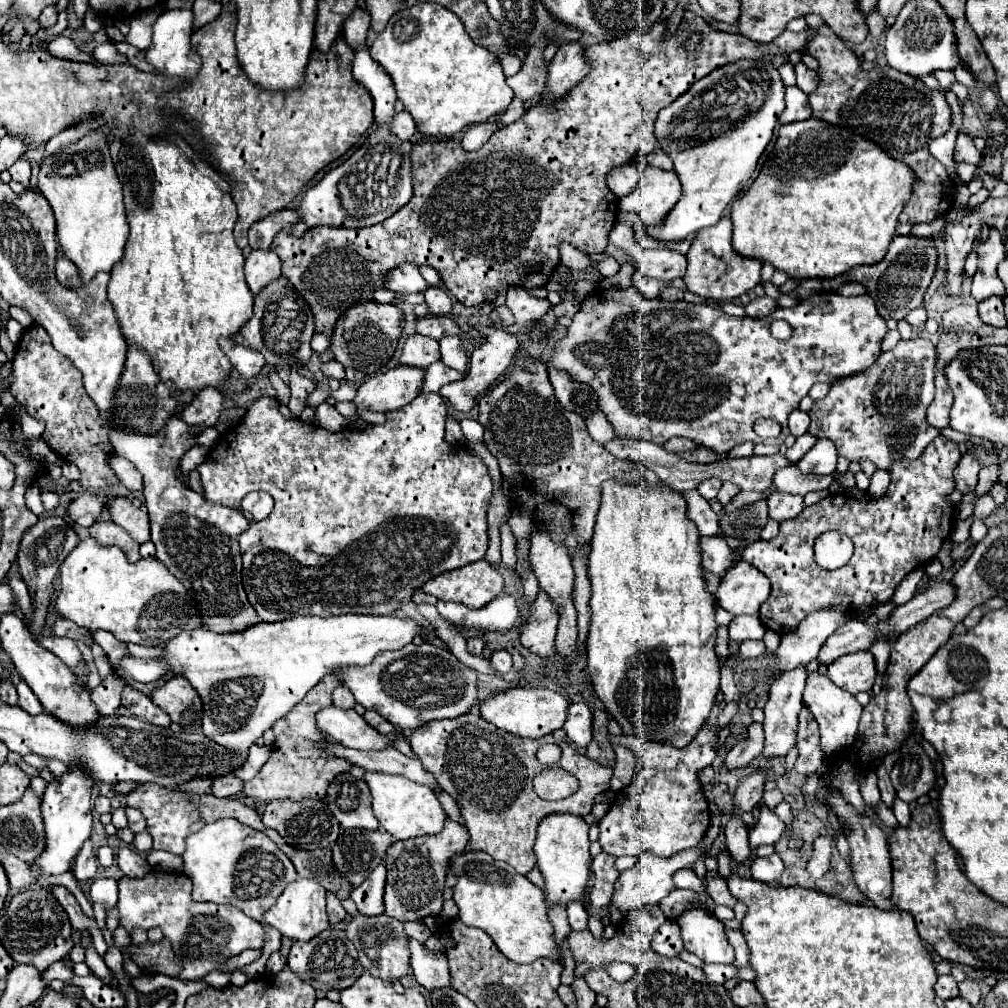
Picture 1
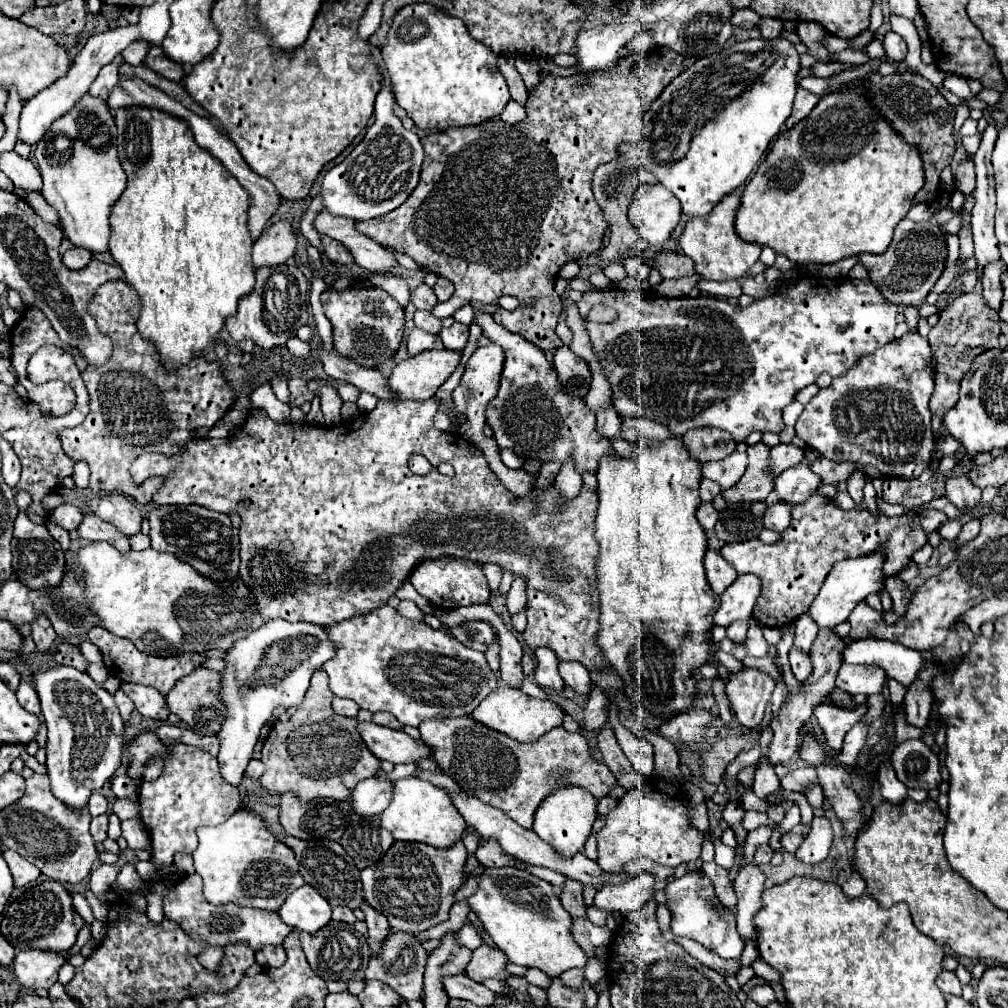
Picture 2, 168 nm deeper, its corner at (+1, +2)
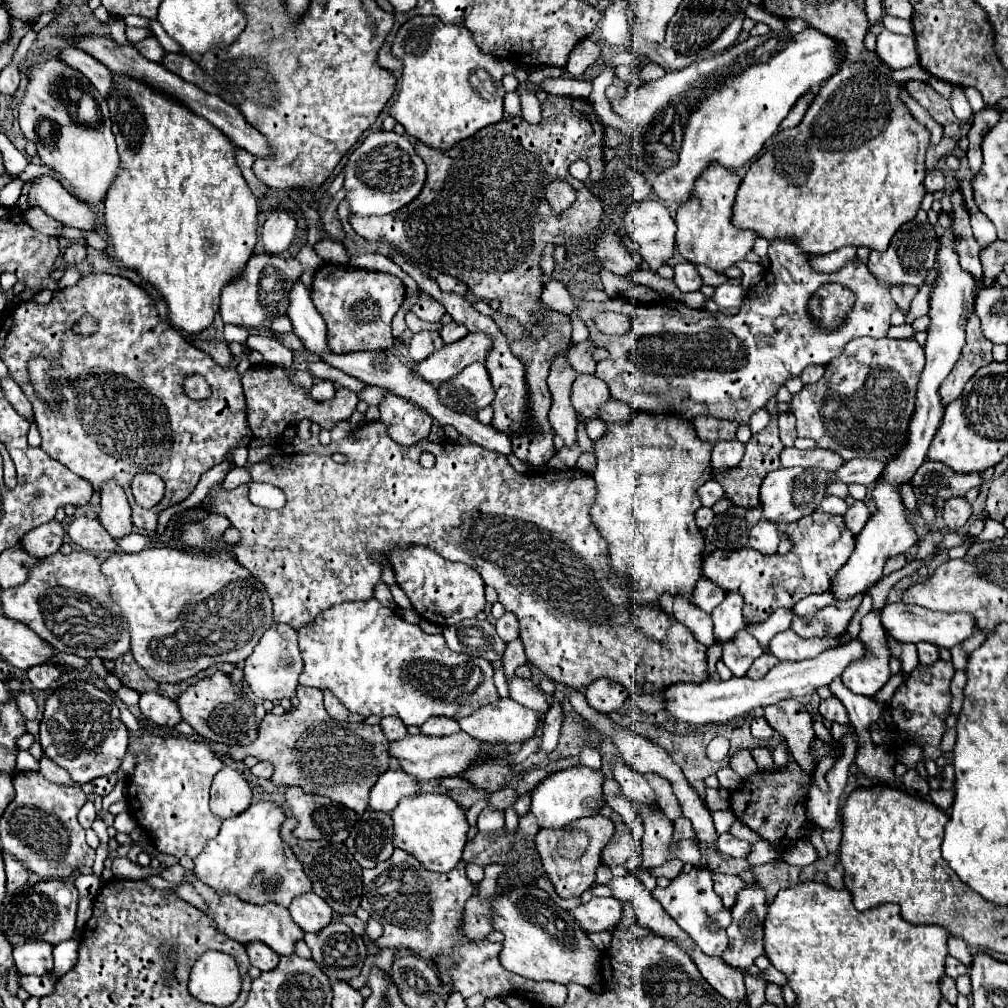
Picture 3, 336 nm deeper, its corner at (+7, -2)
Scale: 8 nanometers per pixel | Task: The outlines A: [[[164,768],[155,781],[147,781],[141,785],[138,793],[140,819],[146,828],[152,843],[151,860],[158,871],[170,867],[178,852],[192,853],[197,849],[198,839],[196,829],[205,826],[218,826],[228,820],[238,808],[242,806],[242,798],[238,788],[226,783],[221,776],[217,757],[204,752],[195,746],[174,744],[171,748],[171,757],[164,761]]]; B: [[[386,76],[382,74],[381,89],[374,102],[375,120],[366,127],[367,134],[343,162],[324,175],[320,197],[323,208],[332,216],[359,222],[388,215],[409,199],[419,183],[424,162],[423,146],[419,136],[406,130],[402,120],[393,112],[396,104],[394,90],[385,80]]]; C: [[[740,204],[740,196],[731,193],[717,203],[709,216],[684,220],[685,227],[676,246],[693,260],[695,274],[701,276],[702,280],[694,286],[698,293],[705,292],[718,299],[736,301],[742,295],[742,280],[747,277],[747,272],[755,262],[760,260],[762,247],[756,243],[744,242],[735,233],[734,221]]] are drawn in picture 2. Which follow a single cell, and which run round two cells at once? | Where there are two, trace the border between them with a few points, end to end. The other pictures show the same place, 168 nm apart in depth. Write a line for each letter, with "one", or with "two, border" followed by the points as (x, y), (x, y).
A: one
B: one
C: two, border (702, 279), (717, 281), (737, 279), (741, 281)

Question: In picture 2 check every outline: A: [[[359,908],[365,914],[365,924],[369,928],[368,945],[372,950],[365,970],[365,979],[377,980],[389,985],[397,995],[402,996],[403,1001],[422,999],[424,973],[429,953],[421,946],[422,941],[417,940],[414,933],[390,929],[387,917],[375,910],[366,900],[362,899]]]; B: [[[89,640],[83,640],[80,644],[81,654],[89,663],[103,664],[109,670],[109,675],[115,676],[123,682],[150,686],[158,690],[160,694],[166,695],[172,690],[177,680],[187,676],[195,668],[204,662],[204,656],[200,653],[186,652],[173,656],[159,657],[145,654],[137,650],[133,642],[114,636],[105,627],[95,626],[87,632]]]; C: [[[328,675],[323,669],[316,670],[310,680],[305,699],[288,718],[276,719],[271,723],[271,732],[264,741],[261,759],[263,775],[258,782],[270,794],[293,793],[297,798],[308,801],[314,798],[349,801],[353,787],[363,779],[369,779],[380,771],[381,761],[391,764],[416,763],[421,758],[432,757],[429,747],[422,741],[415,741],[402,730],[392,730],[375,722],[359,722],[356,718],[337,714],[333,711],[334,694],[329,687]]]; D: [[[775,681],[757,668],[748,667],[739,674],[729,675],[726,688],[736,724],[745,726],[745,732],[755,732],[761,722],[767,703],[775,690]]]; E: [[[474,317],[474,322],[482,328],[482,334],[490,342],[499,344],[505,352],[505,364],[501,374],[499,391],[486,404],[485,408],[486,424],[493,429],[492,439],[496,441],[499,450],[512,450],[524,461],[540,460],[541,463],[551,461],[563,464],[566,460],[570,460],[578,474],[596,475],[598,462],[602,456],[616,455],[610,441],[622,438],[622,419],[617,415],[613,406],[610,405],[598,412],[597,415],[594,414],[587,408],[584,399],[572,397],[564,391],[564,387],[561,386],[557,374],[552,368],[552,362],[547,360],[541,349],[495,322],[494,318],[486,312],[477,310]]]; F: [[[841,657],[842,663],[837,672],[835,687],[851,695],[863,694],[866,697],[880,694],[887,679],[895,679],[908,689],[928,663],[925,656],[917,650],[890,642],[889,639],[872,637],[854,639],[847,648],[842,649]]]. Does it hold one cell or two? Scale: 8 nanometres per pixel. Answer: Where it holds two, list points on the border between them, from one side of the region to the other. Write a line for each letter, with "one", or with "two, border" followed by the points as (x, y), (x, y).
A: two, border (389, 928), (378, 949), (372, 953)
B: two, border (88, 640), (98, 647), (104, 662)
C: two, border (357, 720), (355, 728), (362, 742), (380, 761)
D: one
E: two, border (596, 415), (595, 429), (603, 437), (610, 440)
F: two, border (842, 661), (876, 664), (885, 673), (887, 678)

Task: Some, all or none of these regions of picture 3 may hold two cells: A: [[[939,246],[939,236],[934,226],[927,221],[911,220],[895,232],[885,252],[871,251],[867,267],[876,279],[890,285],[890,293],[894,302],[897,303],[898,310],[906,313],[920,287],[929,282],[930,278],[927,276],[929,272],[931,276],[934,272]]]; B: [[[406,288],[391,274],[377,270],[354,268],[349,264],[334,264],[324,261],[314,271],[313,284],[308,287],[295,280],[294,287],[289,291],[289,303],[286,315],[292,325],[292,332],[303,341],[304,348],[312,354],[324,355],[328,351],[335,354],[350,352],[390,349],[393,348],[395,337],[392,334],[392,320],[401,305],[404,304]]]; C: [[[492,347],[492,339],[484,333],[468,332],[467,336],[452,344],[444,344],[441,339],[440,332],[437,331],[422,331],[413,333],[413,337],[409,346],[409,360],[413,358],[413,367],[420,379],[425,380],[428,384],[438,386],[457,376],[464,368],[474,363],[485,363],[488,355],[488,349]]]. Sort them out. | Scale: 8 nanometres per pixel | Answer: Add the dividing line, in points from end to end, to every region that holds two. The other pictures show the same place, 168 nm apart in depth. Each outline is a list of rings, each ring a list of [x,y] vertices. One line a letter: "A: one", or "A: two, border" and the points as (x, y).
A: two, border (890, 285), (907, 283), (919, 287)
B: two, border (310, 287), (310, 299), (313, 307), (324, 321), (327, 336), (326, 343), (330, 350)
C: two, border (445, 344), (429, 355), (413, 364)

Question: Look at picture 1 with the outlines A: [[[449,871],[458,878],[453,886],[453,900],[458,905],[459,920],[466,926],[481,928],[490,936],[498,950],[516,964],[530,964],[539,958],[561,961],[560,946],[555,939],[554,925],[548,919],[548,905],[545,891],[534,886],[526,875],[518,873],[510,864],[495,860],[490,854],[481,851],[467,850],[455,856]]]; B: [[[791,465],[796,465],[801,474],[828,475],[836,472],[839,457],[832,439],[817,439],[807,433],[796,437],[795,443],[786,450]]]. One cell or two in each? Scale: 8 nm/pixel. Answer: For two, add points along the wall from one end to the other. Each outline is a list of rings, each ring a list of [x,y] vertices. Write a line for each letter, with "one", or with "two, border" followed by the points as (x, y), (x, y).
A: one
B: two, border (817, 439), (803, 456), (797, 460), (796, 464)

